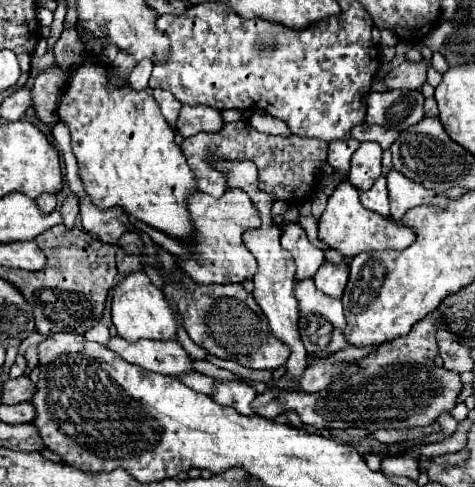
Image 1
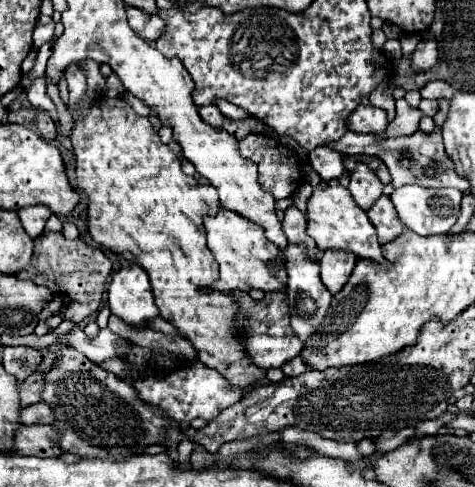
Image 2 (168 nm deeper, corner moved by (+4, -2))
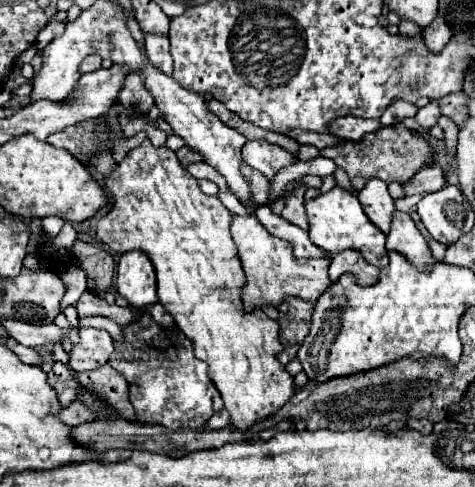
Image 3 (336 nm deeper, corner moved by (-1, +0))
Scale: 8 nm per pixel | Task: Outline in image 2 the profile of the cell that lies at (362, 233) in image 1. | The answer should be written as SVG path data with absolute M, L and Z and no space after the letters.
M327 185L325 189L317 187L307 201L307 235L311 235L321 251L337 249L337 251L351 251L357 257L371 259L375 263L385 263L381 255L381 245L375 235L375 227L371 225L365 211L361 211L349 191L341 185Z

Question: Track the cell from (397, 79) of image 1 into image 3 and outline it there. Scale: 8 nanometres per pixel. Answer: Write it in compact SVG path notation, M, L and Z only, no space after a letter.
M436 17L432 25L424 29L424 43L432 53L440 53L450 39L452 39L452 31L448 29L448 25L444 25L442 17Z

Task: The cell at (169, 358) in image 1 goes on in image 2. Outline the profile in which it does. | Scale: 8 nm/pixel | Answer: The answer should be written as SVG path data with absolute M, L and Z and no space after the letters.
M75 329L67 335L63 335L59 339L63 345L69 345L73 349L77 349L79 353L83 353L87 359L91 359L93 363L103 363L109 357L117 357L117 351L129 351L129 343L125 339L121 339L119 335L115 335L109 329L101 329L99 335L95 339L89 339L83 329Z

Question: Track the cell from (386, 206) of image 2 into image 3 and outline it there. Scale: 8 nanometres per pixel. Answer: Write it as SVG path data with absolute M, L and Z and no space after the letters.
M394 211L390 233L386 235L386 249L388 251L400 251L406 253L406 257L418 265L418 269L424 269L424 265L436 263L436 259L430 255L428 243L418 231L412 217L404 211Z

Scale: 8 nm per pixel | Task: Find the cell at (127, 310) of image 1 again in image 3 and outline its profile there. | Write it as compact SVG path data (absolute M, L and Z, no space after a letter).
M128 251L120 257L116 289L118 295L122 295L134 309L146 309L158 301L156 273L142 251Z

